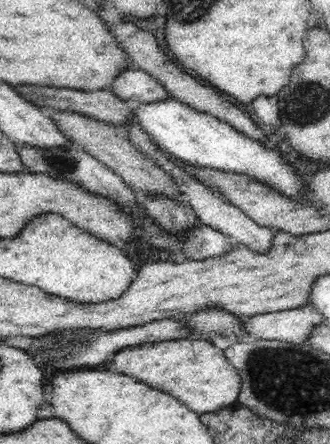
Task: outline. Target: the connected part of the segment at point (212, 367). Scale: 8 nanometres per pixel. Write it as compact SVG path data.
M183 338L163 340L159 344L139 344L133 348L122 348L114 358L109 366L111 372L123 372L143 380L145 384L179 398L197 414L215 412L233 404L241 390L240 374L231 366L224 351L215 347L211 340Z

